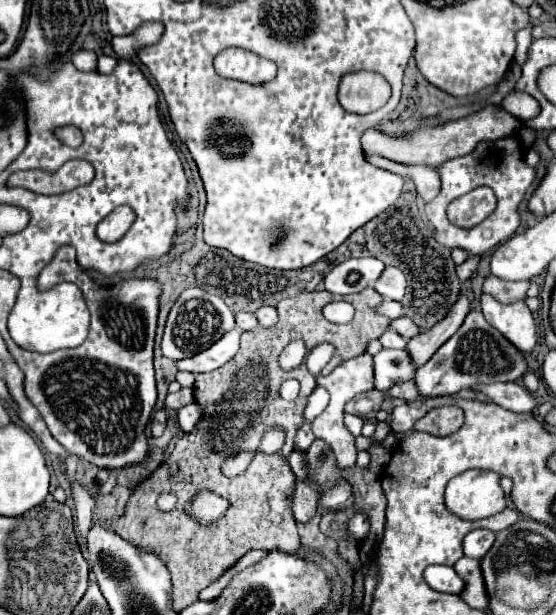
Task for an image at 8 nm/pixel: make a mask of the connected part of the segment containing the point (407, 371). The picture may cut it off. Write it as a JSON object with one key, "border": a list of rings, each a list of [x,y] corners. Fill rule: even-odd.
{"border":[[[383,348],[381,352],[375,354],[375,388],[377,390],[389,390],[393,384],[407,382],[415,378],[415,364],[407,352],[403,350],[393,350],[393,348]]]}

